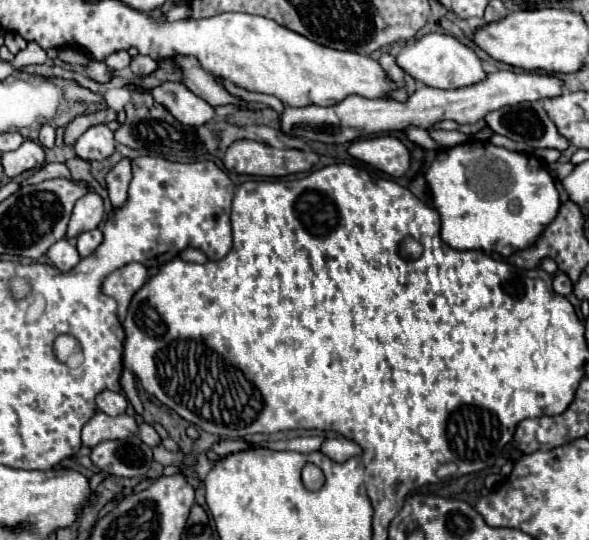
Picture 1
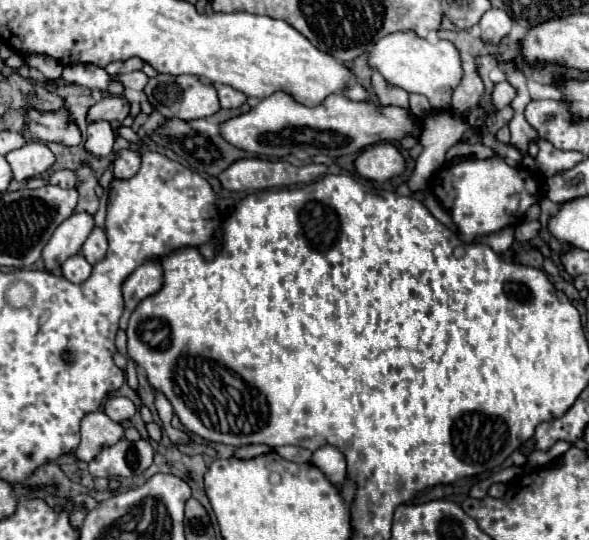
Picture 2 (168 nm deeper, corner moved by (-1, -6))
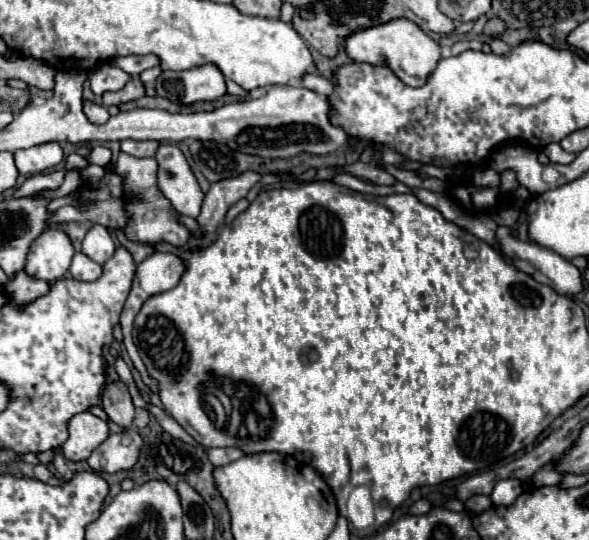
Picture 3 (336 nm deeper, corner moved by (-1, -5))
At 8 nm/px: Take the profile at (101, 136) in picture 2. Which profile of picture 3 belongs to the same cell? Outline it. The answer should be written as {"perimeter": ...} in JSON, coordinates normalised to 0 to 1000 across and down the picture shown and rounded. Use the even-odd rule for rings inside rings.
{"perimeter":[[[141,187],[141,209],[148,213],[151,224],[171,231],[171,228],[182,228],[185,220],[185,206],[178,194],[168,194],[168,191],[158,191],[158,187]]]}

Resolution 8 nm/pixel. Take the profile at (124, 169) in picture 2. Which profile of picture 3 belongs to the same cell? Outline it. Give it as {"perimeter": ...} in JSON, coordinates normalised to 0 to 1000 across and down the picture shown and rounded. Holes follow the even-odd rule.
{"perimeter":[[[226,257],[205,261],[205,280],[226,291],[263,291],[267,276],[270,276],[267,261],[226,261]]]}

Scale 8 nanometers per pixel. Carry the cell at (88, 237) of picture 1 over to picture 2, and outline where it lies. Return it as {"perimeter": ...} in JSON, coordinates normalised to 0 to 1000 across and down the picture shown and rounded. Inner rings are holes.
{"perimeter":[[[158,422],[158,430],[151,433],[151,441],[138,459],[138,470],[151,489],[161,489],[178,474],[178,467],[182,467],[182,437],[175,422]]]}

